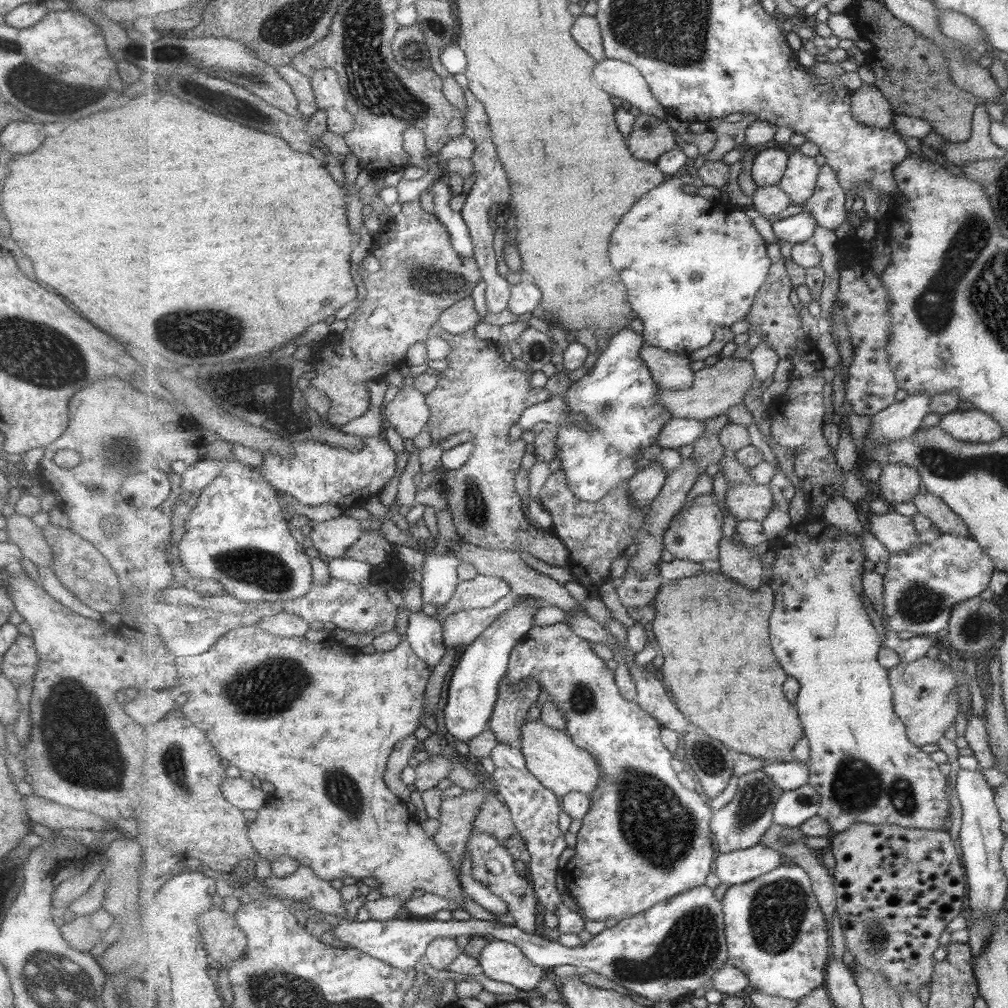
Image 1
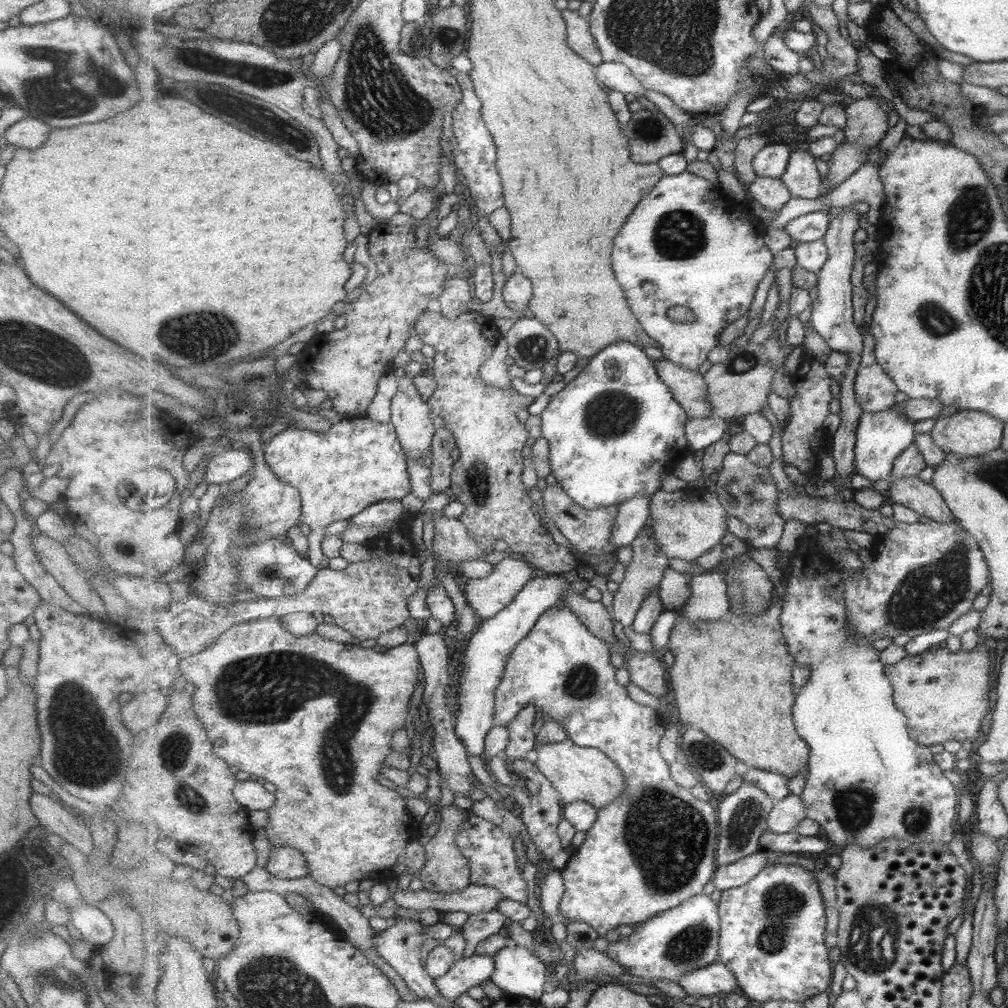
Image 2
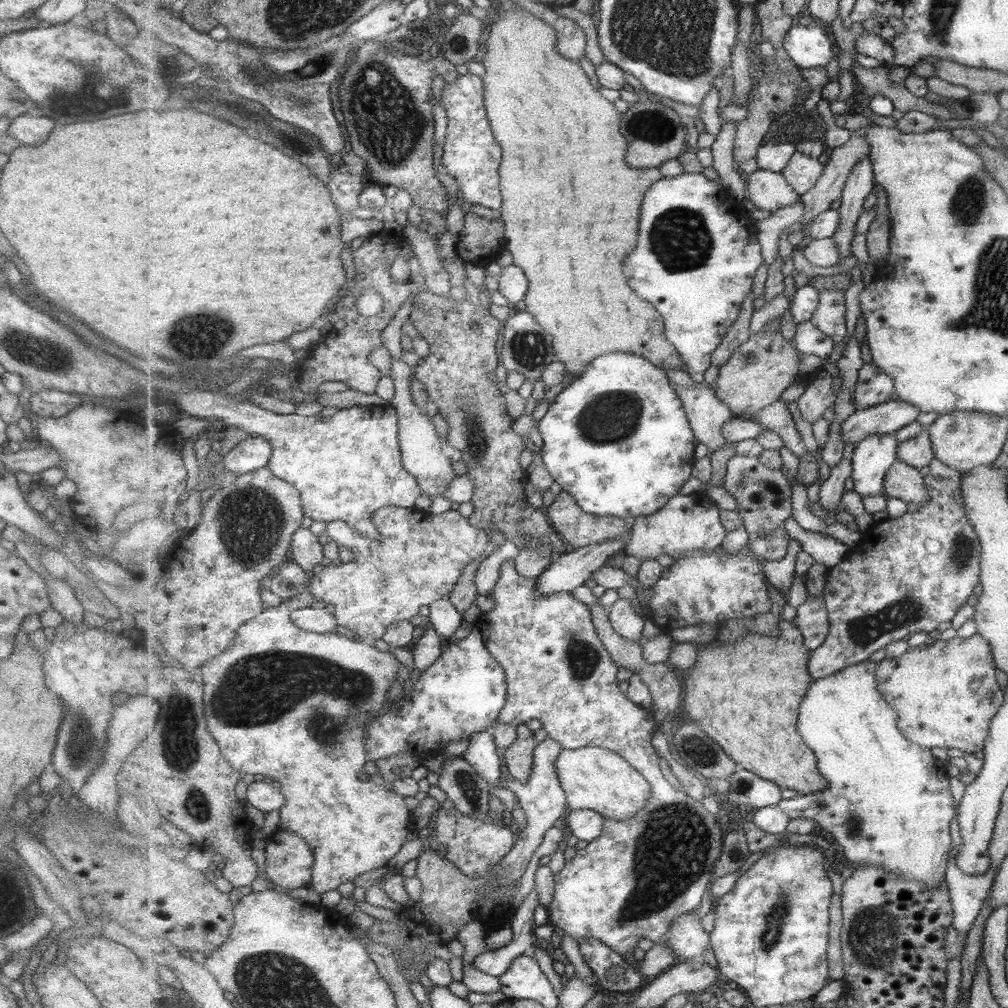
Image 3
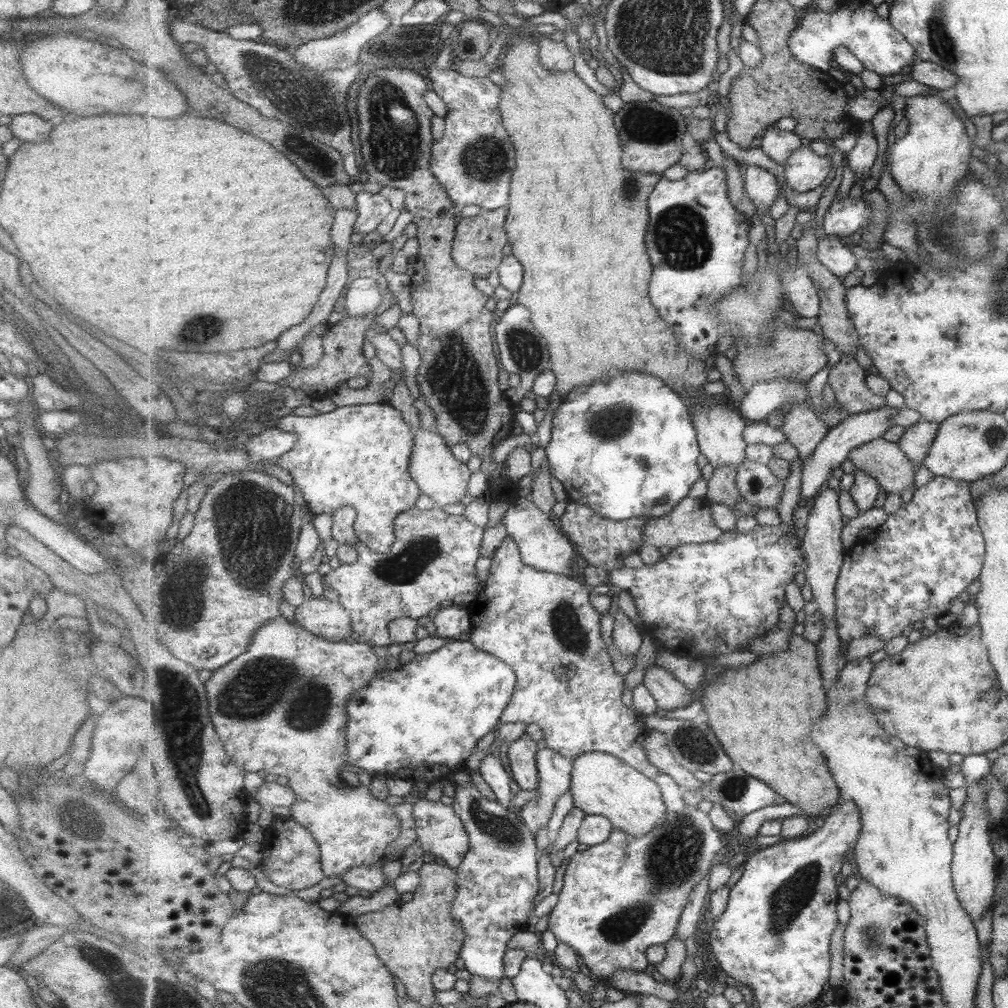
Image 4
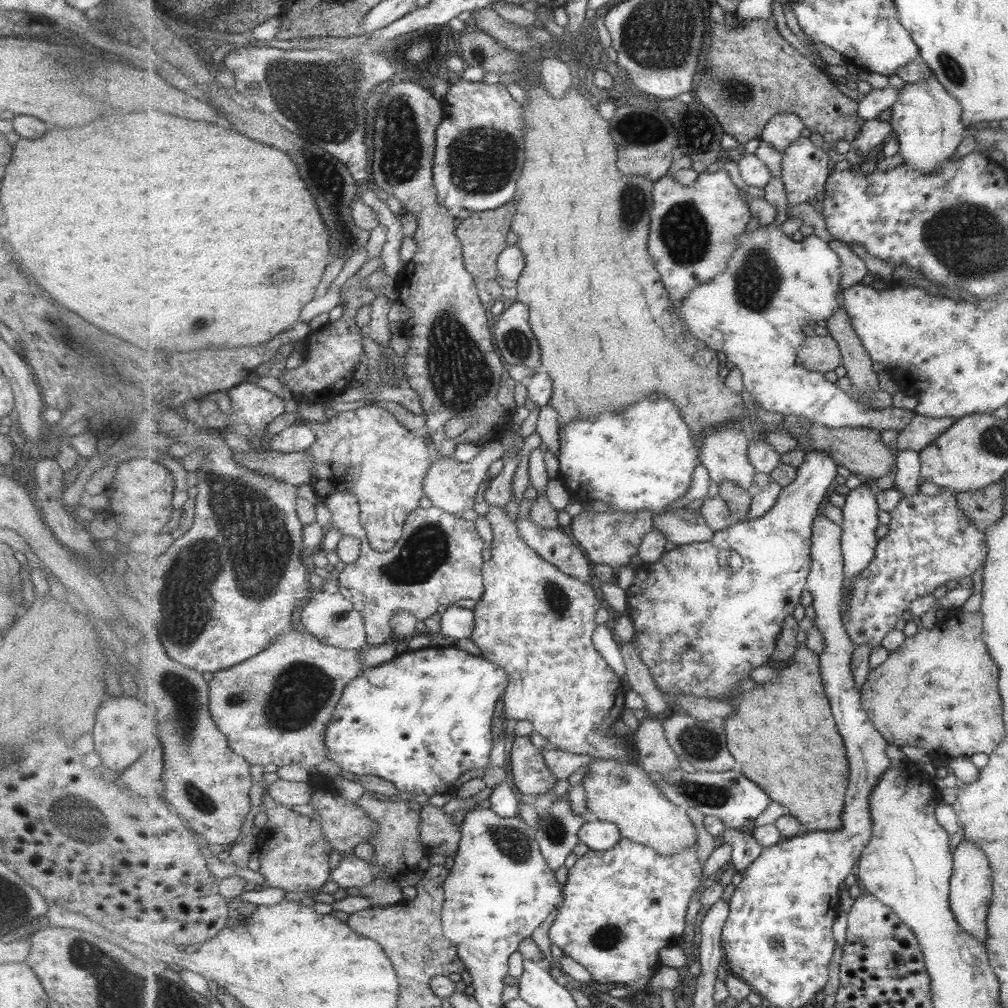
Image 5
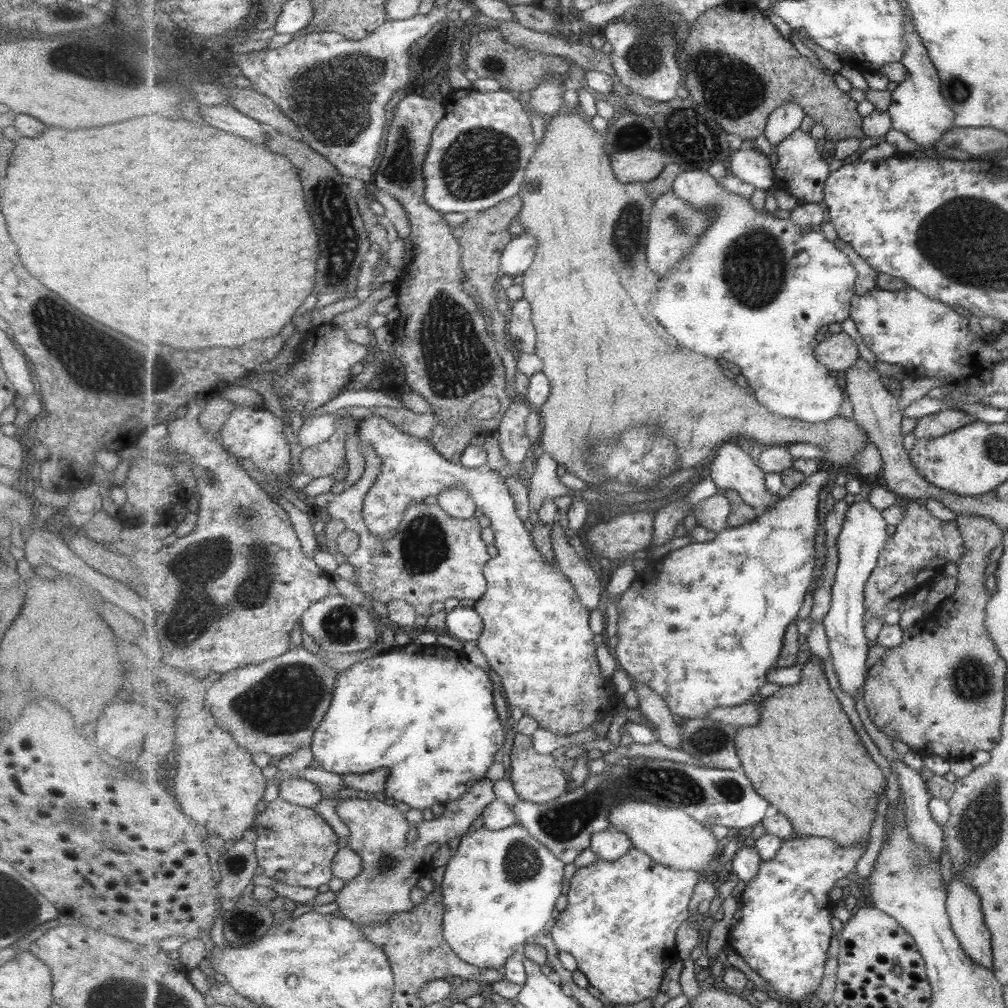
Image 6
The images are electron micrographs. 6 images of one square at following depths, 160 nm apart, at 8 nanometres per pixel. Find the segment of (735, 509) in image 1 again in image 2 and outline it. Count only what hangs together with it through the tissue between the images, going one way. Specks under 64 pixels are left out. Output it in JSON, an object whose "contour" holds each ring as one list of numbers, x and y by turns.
{"contour":[[779,491,776,500,776,509,778,513,785,520,799,520,804,523,825,522,829,523,832,527,839,527,845,530,857,530,859,532,868,533,873,535,885,535,891,532,898,526,898,520,892,515,890,517,883,516,881,512,876,510,869,510,861,506,855,500,843,500,843,498,825,498,819,499,807,494,796,495,791,494,789,491]]}

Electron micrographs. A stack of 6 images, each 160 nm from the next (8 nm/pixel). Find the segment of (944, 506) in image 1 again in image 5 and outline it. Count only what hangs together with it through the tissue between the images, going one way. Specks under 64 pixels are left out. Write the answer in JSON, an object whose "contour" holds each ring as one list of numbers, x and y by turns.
{"contour":[[810,421,808,429,814,440,813,449,830,454,839,466,844,466,855,476,866,477,868,480,877,480,891,474,894,464,897,467,898,457,894,458,893,450,889,447,889,444,883,442,879,430,876,431,873,428,863,426,861,428,831,429,812,421]]}

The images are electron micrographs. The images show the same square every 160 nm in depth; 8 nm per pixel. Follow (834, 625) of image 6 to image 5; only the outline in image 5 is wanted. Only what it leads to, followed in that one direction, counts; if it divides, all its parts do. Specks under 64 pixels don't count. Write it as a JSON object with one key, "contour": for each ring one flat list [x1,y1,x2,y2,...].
{"contour":[[861,484,856,489,851,489,846,495,845,505,841,508,843,512,843,536,842,551,845,559,846,580,852,581,860,572,875,558,877,539,875,528,879,526,880,506,877,497,870,490,869,484]]}

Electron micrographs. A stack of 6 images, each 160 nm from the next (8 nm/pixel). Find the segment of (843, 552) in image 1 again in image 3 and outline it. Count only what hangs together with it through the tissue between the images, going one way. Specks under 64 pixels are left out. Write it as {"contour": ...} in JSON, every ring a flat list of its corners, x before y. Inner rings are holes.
{"contour":[[807,592,806,601,796,608,794,623,801,629,808,649,818,649,830,633,830,619,824,592,814,596],[870,659,864,660,859,664,844,668,842,672,827,676,824,679,813,681,812,687,809,688,809,694,805,695,805,702,801,704,800,722,798,729,805,743,816,753,818,768,823,776,828,778,828,789,817,793,794,796,791,800,783,799,777,808,781,808,789,818,793,819,812,819,815,820,826,832,833,836,834,840,842,846,845,857,853,866,859,865,876,865,877,868,883,867,886,871,897,873,910,881,921,881,926,887,938,887,942,880,945,879,946,870,949,862,949,822,955,814,953,798,949,792,949,775,946,774,946,762,935,758,929,748,915,744,904,736,899,728,901,716,897,710,889,705,881,694,877,686,877,670,880,662,874,662]]}

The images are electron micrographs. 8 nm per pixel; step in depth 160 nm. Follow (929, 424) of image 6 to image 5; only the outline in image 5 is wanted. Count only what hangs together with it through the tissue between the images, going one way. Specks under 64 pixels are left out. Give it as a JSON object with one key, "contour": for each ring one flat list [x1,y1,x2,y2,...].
{"contour":[[917,414,916,417,904,428,895,441,899,451,913,450,920,453,931,443,935,442,953,422,953,418,933,418]]}

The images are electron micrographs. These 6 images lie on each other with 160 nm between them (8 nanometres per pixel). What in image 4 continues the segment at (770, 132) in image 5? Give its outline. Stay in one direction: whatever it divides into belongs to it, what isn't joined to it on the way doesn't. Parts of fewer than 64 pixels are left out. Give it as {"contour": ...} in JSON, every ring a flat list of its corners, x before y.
{"contour":[[770,128,767,133,761,137,763,144,760,144,763,152,777,162,784,165,793,153,803,147,803,138,801,138,796,130,785,131]]}

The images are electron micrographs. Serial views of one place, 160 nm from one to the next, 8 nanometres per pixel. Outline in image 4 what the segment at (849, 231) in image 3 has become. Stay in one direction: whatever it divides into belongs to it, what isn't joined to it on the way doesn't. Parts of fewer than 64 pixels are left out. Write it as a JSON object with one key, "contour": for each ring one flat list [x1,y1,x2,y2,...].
{"contour":[[860,133,857,146,845,154,845,162,855,172,857,182,864,180,865,176,871,176,876,158,879,156,881,145,875,139,873,133]]}

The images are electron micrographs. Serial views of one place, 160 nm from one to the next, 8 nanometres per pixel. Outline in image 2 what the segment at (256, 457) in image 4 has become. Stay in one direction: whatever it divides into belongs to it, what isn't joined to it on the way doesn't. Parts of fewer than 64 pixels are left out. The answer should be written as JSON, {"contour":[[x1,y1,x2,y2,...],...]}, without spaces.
{"contour":[[247,448,225,449,220,454,215,454,208,462,204,479,208,484,215,484,223,487,224,483,229,484,238,481,247,470,253,466,251,454]]}

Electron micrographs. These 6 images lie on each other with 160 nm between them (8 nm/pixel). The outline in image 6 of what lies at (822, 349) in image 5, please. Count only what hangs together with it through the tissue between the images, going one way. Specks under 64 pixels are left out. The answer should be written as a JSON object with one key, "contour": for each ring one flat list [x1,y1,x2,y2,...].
{"contour":[[843,331,828,335,823,342,820,342,815,353,821,364,835,371,847,372,860,359,853,338]]}

